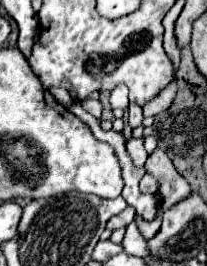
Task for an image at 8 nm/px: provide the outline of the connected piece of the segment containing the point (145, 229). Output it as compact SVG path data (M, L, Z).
M136 216L136 224L138 224L138 228L140 228L140 234L148 240L148 238L154 238L154 234L160 230L160 218L156 218L154 222L146 222L146 220L140 220L138 216Z

